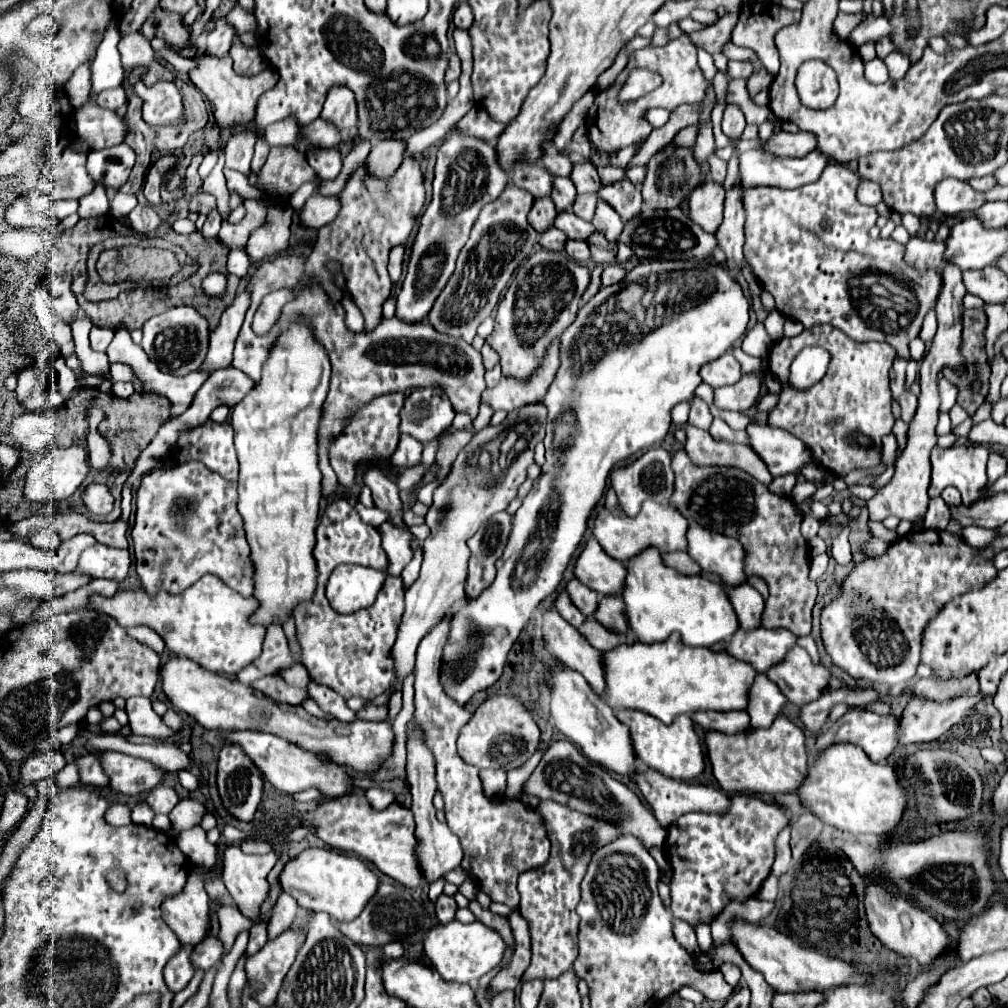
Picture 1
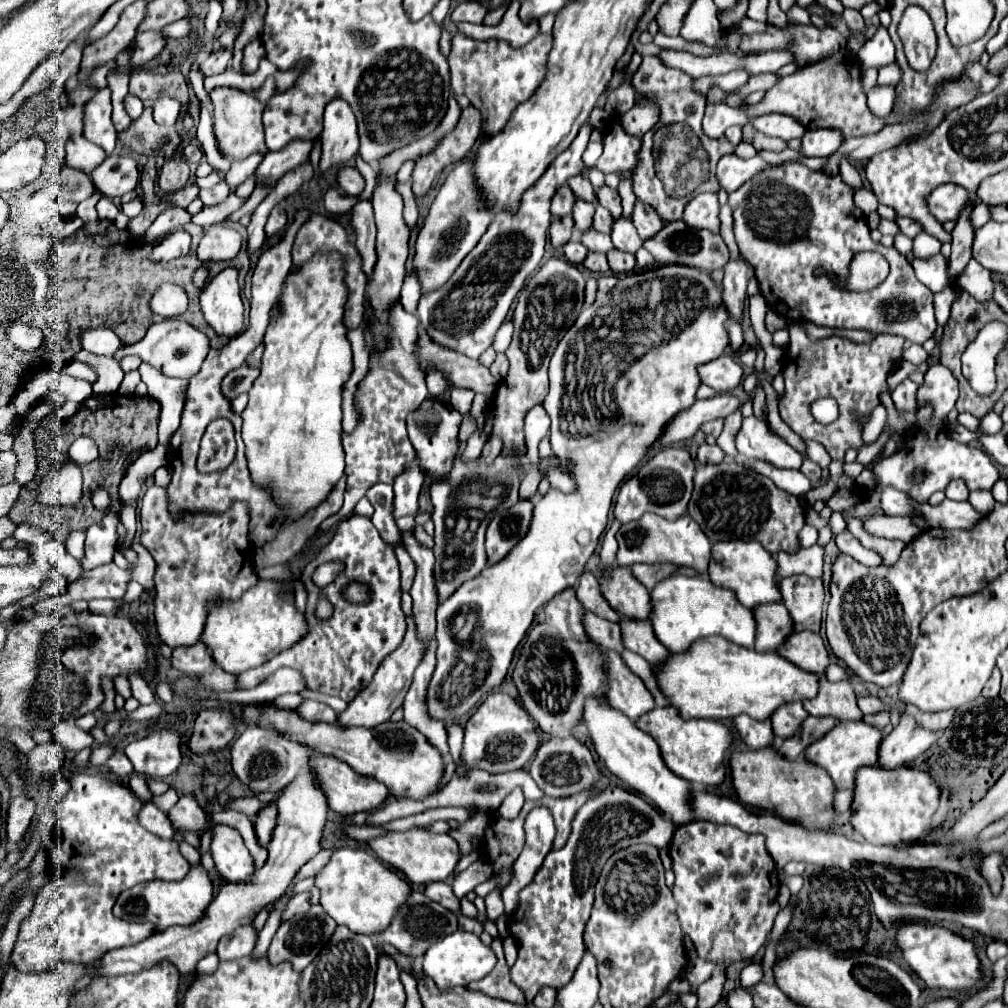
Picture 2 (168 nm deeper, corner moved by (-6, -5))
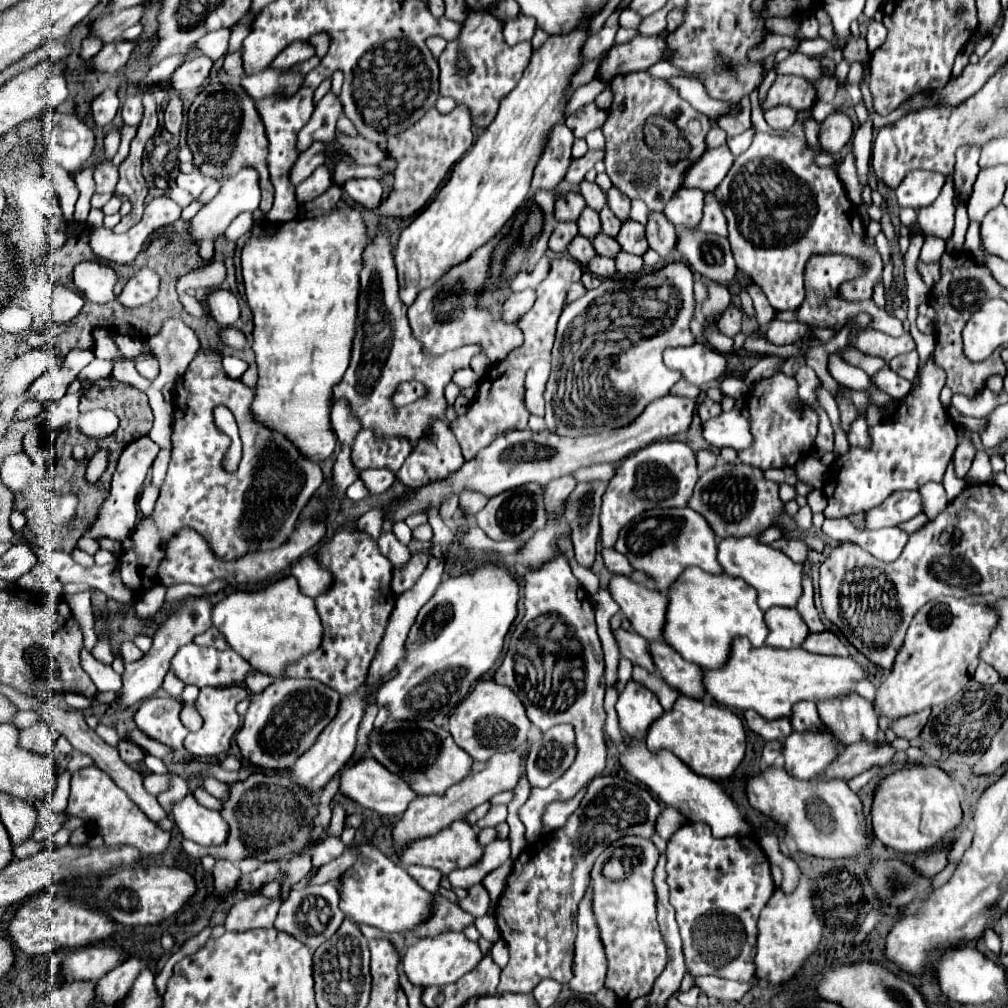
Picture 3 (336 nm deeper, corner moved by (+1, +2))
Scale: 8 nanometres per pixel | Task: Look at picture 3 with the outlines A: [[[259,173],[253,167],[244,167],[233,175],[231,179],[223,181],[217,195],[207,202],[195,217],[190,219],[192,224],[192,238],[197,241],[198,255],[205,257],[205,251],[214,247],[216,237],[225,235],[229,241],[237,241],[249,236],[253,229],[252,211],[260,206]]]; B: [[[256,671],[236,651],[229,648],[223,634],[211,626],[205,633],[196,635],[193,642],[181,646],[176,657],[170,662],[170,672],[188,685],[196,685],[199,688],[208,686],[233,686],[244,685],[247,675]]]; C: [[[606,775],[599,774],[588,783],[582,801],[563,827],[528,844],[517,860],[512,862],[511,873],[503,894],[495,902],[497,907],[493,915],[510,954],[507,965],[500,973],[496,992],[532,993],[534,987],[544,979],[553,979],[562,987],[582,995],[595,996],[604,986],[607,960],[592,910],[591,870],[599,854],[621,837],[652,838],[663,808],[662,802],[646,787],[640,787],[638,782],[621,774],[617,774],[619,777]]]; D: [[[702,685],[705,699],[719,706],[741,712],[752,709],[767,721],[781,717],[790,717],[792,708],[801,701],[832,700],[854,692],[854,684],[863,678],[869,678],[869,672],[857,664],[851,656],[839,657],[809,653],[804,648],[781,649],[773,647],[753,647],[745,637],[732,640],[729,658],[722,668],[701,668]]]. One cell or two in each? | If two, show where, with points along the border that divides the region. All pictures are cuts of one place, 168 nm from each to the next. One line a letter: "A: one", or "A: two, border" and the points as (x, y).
A: two, border (251, 212), (246, 210), (241, 212), (223, 233)
B: two, border (192, 642), (220, 649), (228, 648)
C: two, border (590, 886), (577, 906), (577, 932), (573, 943), (572, 976), (568, 980), (567, 986)
D: one

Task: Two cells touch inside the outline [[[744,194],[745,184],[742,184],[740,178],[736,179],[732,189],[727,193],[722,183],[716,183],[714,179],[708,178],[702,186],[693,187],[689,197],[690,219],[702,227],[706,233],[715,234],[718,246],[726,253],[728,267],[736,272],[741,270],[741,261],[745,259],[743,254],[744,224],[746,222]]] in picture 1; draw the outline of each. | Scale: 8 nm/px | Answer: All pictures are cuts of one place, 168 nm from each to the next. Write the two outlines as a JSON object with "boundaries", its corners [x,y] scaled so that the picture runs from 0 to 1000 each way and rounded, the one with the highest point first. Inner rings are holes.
{"boundaries":[[[[704,177],[685,188],[685,217],[700,231],[712,230],[717,219],[719,193],[718,184]]],[[[732,177],[719,193],[717,219],[709,232],[712,244],[720,251],[722,265],[730,270],[735,268],[735,259],[739,257],[737,252],[740,220],[738,192],[739,183],[736,183],[735,178]]]]}

